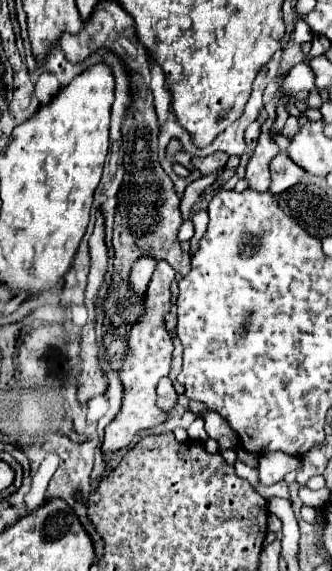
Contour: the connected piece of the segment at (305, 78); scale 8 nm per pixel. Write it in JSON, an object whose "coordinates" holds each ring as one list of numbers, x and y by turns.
{"coordinates":[[296,65,290,69,290,73,282,79,282,99,290,101,300,91,314,89,314,71,308,65]]}

